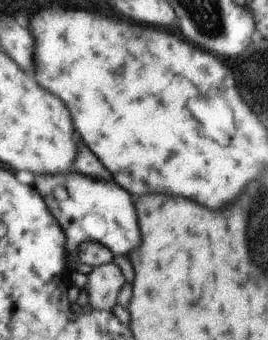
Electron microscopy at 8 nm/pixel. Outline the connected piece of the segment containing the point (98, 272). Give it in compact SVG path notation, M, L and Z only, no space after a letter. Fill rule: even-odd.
M109 262L109 264L105 264L103 266L99 266L97 268L92 268L91 272L87 276L87 291L88 295L91 294L91 302L89 302L90 306L93 304L95 309L99 310L107 310L109 308L113 308L115 304L117 304L117 298L119 298L119 292L121 292L121 288L125 286L125 274L123 274L123 270L117 266L117 264Z

